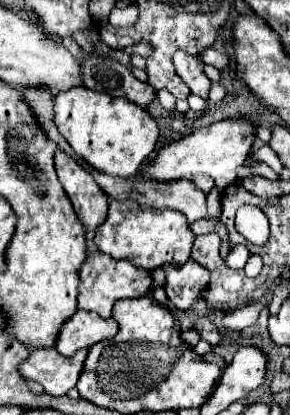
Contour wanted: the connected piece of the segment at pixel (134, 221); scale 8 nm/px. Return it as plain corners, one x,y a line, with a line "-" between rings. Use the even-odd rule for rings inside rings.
111,201
109,215
101,227
95,231
95,245
99,251
111,255
113,259
131,261
145,271
153,271
165,263
183,265
191,255
195,235
189,229
185,215
173,209
151,209
141,207
139,203
127,201

